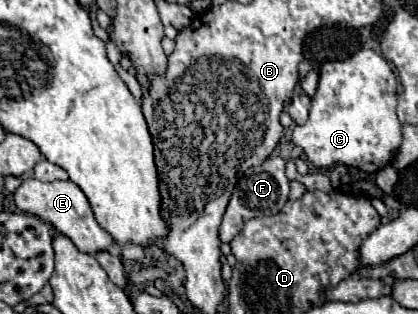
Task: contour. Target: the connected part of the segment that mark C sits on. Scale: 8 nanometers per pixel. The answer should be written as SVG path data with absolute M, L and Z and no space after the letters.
M360 50L342 62L338 60L326 62L320 68L320 82L312 98L310 118L304 126L294 128L292 142L304 148L304 154L316 168L330 168L334 164L344 164L360 168L364 172L378 172L394 160L402 142L402 124L396 118L396 100L398 100L396 96L398 96L396 76L386 58L374 50Z

